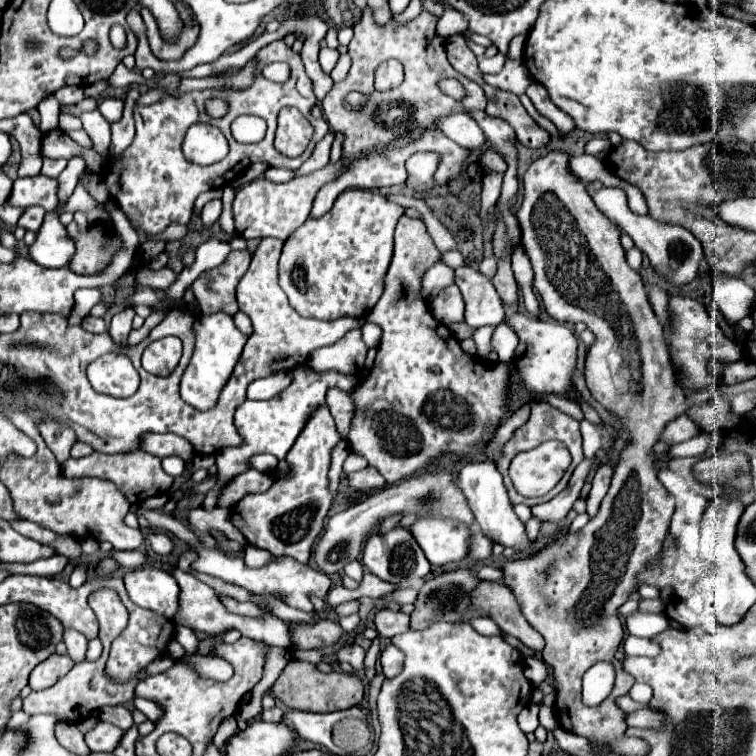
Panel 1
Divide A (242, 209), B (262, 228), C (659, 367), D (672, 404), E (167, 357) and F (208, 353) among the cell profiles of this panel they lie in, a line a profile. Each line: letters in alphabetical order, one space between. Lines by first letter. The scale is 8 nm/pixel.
A B
C D
E
F

